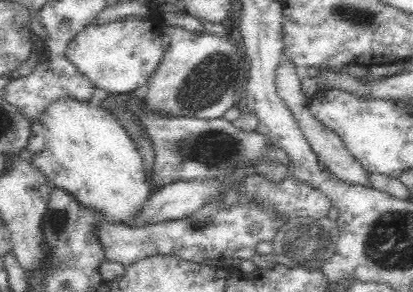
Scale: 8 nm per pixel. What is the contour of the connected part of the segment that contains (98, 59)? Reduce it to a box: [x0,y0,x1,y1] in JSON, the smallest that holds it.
[64,16,163,94]

